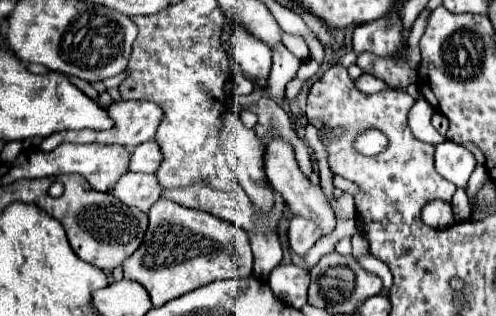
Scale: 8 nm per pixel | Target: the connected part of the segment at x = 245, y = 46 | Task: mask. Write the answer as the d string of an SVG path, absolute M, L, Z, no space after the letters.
M240 22L232 26L230 50L232 58L240 64L248 78L268 78L272 66L272 48L266 42L260 42L260 38L250 34L248 30L244 30Z

